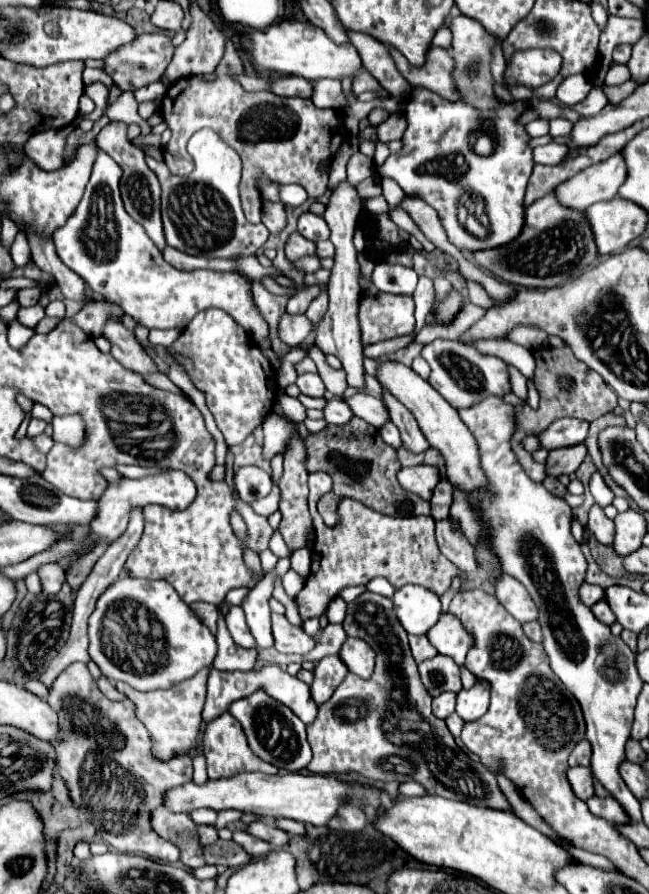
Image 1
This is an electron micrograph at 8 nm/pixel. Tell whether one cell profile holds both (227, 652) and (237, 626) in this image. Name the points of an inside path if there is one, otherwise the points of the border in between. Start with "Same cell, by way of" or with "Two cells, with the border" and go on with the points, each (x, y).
Two cells, with the border (225, 618), (228, 631), (230, 632), (230, 635), (232, 636), (234, 643), (236, 645), (242, 646), (244, 649), (257, 650)

